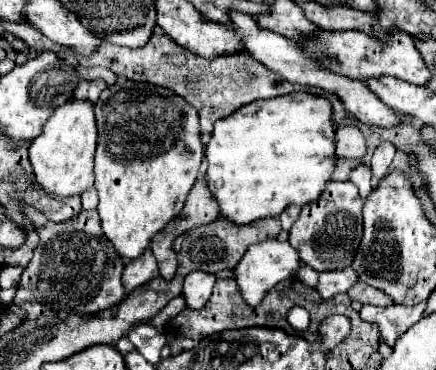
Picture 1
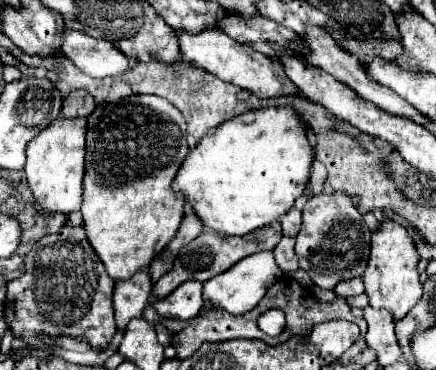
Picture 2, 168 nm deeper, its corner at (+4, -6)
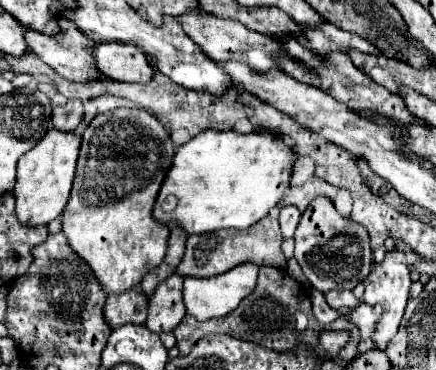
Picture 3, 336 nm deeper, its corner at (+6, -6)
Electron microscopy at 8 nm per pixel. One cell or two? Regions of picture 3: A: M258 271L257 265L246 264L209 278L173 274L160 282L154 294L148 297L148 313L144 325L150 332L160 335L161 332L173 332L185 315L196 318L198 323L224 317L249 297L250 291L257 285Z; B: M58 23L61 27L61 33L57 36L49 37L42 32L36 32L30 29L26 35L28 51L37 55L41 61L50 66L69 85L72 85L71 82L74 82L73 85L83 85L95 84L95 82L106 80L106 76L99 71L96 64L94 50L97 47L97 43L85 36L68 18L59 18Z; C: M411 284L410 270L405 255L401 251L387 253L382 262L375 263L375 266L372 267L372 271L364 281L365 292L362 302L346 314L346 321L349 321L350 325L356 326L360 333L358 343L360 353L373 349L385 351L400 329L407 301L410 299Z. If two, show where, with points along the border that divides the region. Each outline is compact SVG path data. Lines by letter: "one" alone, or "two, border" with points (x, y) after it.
A: two, border (183, 277), (181, 296), (186, 314)
B: one
C: two, border (361, 302), (378, 304), (382, 309), (371, 334), (376, 348)

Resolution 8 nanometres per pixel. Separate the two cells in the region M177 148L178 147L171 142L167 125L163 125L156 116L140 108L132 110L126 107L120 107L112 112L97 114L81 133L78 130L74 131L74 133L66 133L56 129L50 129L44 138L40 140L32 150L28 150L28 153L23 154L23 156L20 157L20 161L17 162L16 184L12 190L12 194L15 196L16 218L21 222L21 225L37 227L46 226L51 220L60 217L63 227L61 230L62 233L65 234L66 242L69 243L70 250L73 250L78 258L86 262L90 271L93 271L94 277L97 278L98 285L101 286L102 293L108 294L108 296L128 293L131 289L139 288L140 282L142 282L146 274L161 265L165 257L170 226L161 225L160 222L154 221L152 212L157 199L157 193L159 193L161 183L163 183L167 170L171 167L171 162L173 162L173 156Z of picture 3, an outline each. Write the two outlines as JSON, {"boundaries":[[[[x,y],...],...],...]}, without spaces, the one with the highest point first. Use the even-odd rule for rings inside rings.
{"boundaries":[[[[120,107],[112,112],[97,114],[81,135],[70,198],[60,217],[61,230],[70,250],[93,271],[102,293],[108,296],[128,293],[131,289],[139,288],[146,274],[161,265],[165,257],[170,226],[154,221],[152,212],[157,193],[178,147],[171,142],[167,125],[140,108],[132,110]]],[[[50,129],[32,150],[20,157],[12,194],[15,196],[16,218],[21,225],[46,226],[51,220],[61,217],[70,198],[81,142],[82,135],[78,130],[66,133]]]]}

